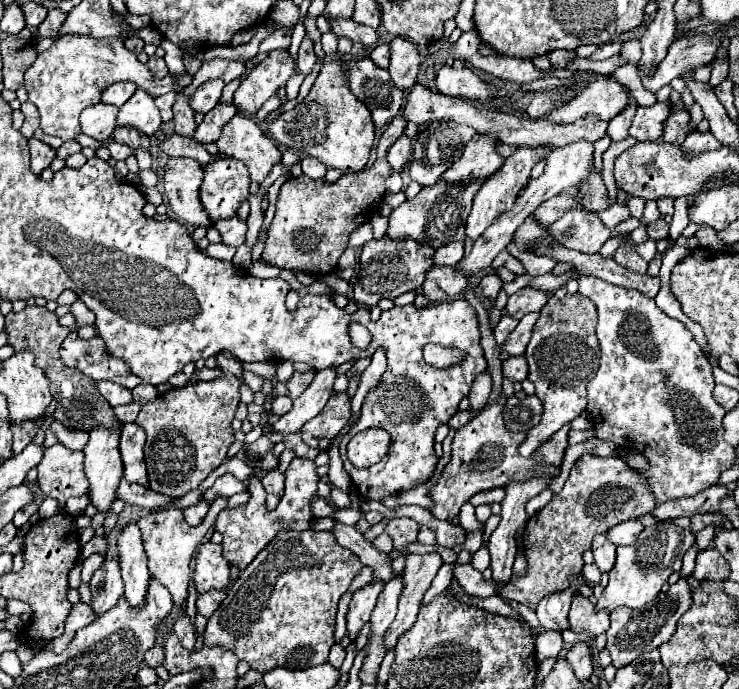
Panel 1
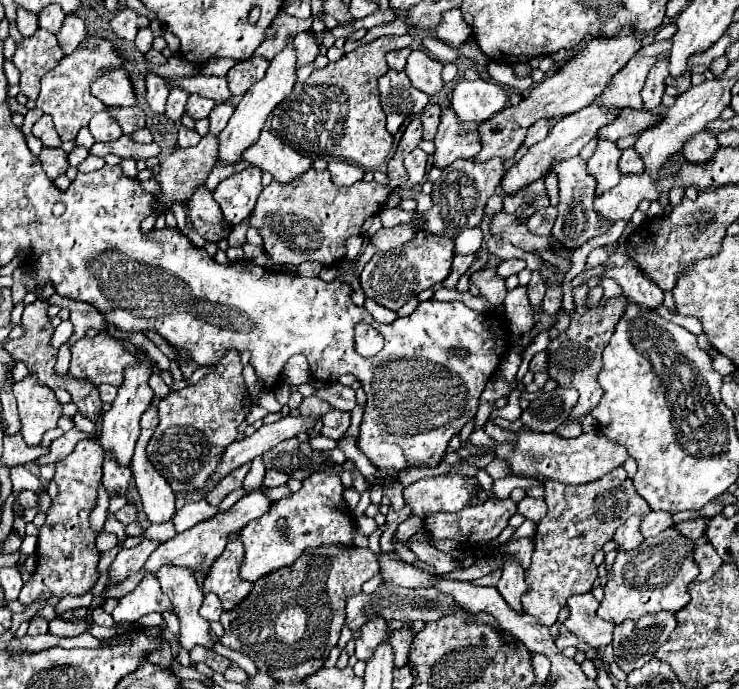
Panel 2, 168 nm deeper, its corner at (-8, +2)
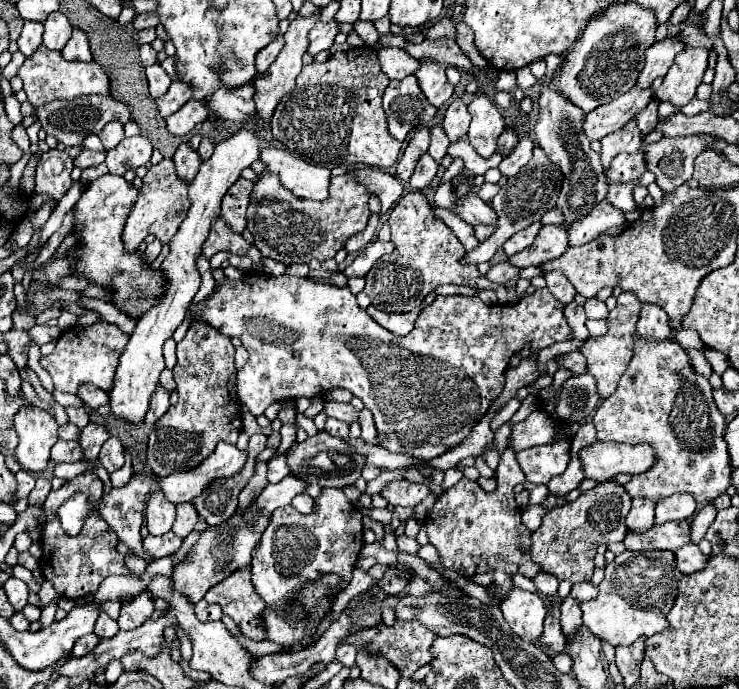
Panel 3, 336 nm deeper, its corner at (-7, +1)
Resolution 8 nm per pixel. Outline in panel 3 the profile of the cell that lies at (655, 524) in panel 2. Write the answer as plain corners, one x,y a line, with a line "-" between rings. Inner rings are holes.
675,493
661,499
655,507
655,523
675,521
675,519
689,519
697,509
697,501
689,493

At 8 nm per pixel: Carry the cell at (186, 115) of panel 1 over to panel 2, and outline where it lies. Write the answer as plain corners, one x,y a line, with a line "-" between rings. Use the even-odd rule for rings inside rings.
182,126
182,128
178,130
178,144
180,144
182,148
194,146
198,140
200,140
200,134
198,134
196,130
190,130
190,128
186,128
186,126

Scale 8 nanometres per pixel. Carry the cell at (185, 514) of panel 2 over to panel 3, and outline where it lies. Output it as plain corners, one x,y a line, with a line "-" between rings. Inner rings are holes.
191,503
177,505
177,517
175,517
175,523
173,523
173,533
185,539
193,531
197,521
199,521
199,515
197,515
197,511

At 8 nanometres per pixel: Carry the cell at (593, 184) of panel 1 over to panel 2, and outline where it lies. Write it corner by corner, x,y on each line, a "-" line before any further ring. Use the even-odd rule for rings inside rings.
598,142
594,156
588,160
588,174
596,180
596,196
604,190
612,190
620,182
620,160
622,150
614,142

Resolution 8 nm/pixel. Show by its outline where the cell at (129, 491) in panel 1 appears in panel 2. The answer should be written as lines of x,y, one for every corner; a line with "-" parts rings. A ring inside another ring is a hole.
104,458
104,478
102,478
102,486
106,488
108,496
114,494
126,494
128,486
132,482
132,470
130,468
122,468
116,466
116,462
112,462
112,458

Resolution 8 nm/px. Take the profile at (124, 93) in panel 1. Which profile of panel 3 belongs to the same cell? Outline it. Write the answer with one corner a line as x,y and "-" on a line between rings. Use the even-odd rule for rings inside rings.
45,45
39,49
37,55
33,55
31,59
25,59
23,67
19,69
19,77
25,85
25,93
33,107
41,107
47,101
53,101
55,97
71,101
73,97
79,97
79,95
93,95
93,93
109,95
109,79
107,79
107,73
103,71
103,67
99,67
99,63
95,63
95,61
69,63
63,59
61,53
47,51

